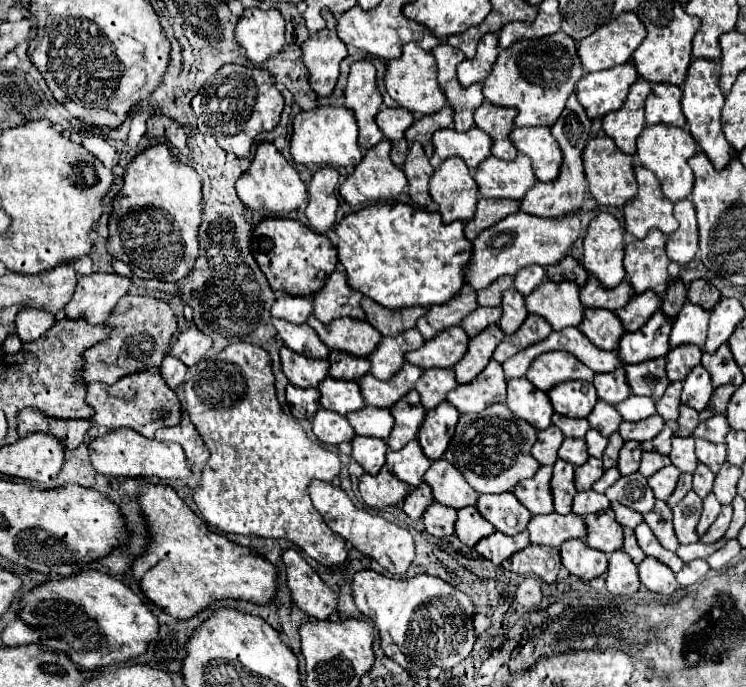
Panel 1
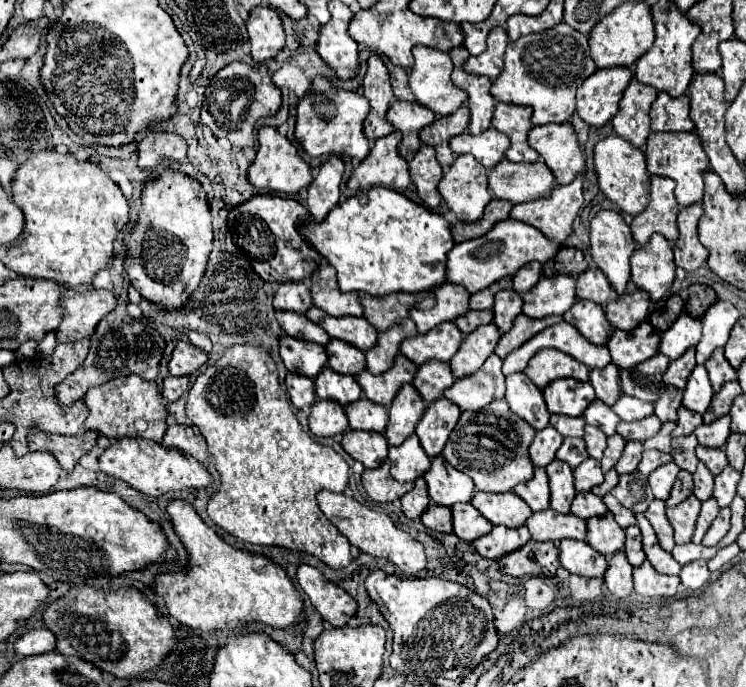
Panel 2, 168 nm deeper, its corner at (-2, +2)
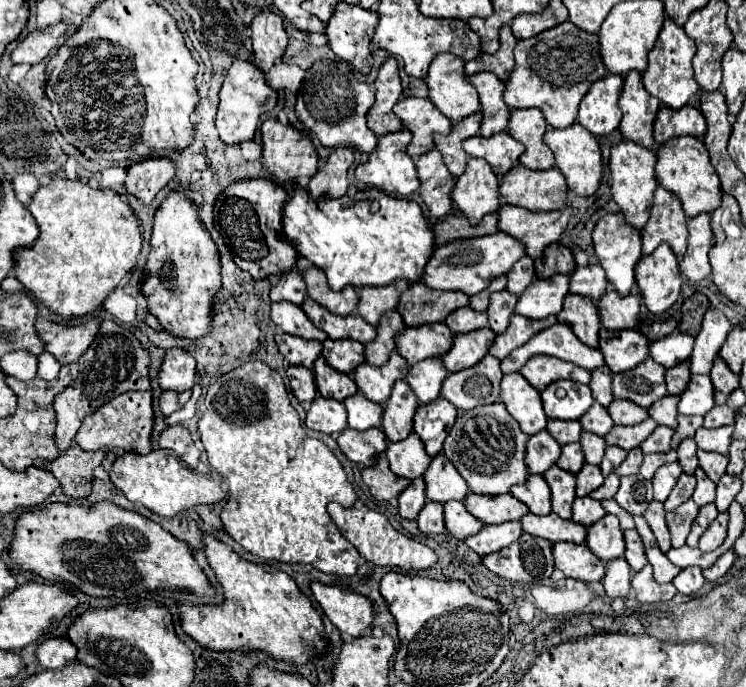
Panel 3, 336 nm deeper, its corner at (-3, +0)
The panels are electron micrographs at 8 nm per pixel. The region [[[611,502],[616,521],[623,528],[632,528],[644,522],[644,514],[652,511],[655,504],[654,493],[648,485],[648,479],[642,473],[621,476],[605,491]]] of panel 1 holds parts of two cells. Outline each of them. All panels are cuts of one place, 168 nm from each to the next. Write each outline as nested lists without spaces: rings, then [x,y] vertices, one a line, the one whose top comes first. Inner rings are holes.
[[[639,472],[618,478],[618,481],[605,491],[605,495],[611,503],[621,503],[643,516],[652,511],[655,504],[654,493],[648,485],[648,479]]]
[[[611,503],[610,508],[613,509],[616,521],[618,521],[623,528],[628,527],[634,530],[637,525],[644,522],[644,516],[642,514],[621,505],[621,503]]]

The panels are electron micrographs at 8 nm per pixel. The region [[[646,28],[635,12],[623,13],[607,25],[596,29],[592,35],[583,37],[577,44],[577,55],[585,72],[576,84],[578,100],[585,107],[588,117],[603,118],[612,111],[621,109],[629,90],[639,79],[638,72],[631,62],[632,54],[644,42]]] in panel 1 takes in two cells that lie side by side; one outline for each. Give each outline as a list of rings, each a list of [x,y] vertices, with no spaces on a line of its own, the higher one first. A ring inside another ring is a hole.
[[[635,12],[623,13],[607,25],[596,29],[592,35],[583,37],[577,44],[577,55],[580,58],[585,74],[605,71],[617,67],[632,58],[632,54],[640,43],[644,42],[646,28]]]
[[[629,61],[612,69],[584,74],[575,90],[586,114],[593,120],[621,109],[638,79],[634,64]]]

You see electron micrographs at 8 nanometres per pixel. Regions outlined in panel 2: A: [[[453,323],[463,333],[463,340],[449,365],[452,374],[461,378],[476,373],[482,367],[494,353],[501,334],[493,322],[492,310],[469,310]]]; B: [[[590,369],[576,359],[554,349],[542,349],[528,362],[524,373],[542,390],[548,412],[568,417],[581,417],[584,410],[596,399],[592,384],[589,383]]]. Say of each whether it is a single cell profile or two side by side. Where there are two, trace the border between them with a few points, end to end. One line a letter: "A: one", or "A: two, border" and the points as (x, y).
A: two, border (492, 322), (482, 324), (463, 336)
B: two, border (588, 382), (572, 377), (556, 378), (542, 390)

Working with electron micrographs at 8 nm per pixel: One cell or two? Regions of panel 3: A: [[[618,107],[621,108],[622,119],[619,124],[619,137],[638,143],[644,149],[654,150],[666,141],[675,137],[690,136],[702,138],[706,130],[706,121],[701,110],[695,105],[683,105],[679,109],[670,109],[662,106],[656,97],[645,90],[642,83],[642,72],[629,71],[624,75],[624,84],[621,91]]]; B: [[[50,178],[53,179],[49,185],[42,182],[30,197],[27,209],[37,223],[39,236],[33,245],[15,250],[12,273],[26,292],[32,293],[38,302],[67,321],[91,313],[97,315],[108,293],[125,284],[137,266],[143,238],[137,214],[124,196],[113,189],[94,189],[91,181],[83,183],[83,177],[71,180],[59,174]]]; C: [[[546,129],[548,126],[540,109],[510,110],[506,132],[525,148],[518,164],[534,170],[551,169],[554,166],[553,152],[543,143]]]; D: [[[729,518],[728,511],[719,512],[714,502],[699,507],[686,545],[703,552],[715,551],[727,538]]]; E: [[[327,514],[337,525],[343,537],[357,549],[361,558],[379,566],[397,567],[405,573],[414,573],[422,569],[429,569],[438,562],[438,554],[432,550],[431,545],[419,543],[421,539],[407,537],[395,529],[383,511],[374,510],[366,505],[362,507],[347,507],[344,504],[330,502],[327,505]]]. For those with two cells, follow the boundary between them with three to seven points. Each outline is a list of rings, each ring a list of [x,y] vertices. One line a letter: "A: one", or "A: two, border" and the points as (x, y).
A: two, border (662, 106), (656, 113), (652, 124), (653, 139), (657, 145)
B: one
C: one
D: two, border (720, 512), (700, 536), (697, 543), (698, 547)
E: one

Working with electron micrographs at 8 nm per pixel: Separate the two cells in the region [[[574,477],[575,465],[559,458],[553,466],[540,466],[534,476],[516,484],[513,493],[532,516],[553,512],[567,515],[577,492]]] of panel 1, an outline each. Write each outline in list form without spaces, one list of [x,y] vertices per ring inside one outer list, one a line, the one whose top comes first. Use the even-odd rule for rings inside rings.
[[[557,459],[553,465],[551,487],[554,509],[560,515],[571,513],[573,497],[577,492],[574,477],[575,465],[564,459]]]
[[[540,466],[538,472],[520,481],[513,489],[518,501],[528,508],[533,515],[541,515],[555,512],[551,479],[553,466]]]

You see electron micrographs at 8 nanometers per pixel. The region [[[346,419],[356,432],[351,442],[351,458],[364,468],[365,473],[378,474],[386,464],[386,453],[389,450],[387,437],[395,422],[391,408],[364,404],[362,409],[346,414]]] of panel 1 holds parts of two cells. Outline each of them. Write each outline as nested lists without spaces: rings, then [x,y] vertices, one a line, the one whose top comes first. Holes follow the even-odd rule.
[[[364,404],[362,409],[346,414],[356,436],[376,437],[387,440],[394,426],[391,408],[376,408]]]
[[[354,436],[352,439],[351,458],[363,467],[365,473],[376,475],[386,464],[389,450],[387,440],[376,437]]]

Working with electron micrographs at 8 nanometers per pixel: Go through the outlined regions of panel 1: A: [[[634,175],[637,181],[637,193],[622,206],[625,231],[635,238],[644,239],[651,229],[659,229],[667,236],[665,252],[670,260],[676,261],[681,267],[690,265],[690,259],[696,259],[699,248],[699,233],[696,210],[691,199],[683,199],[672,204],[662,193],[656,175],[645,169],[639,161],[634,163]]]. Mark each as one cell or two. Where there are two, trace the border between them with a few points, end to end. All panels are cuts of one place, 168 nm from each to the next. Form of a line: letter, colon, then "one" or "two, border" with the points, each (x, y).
A: two, border (673, 204), (672, 213), (678, 225), (667, 236)

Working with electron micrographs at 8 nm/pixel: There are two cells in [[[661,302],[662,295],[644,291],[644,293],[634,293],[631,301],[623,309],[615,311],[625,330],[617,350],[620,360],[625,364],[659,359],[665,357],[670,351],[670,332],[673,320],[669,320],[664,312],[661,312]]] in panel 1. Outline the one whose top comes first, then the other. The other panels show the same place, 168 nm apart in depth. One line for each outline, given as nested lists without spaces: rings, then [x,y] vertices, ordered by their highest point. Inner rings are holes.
[[[652,291],[633,294],[631,301],[620,310],[615,311],[625,332],[637,331],[650,320],[650,317],[661,308],[662,295]]]
[[[659,310],[650,317],[643,328],[624,332],[617,350],[620,360],[625,364],[631,364],[665,357],[671,349],[672,323],[673,320],[669,320],[664,312]]]

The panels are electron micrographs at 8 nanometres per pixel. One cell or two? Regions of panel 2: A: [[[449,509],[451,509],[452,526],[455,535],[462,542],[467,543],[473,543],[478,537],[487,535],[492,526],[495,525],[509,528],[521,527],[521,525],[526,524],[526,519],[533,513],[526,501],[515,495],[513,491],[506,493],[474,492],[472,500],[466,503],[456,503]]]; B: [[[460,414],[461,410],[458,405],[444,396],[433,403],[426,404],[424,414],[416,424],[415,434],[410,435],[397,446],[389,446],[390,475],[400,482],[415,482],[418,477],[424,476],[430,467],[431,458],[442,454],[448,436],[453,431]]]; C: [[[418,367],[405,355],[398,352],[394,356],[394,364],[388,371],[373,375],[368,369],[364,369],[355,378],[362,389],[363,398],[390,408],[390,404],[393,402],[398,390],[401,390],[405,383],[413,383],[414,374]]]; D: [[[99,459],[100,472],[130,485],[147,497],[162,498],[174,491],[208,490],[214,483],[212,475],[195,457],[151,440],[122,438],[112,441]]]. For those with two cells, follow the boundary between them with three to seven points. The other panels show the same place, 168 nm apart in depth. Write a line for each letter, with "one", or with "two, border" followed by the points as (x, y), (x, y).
A: two, border (469, 501), (480, 513), (492, 525)
B: two, border (414, 434), (418, 437), (422, 449), (431, 457)
C: one
D: one

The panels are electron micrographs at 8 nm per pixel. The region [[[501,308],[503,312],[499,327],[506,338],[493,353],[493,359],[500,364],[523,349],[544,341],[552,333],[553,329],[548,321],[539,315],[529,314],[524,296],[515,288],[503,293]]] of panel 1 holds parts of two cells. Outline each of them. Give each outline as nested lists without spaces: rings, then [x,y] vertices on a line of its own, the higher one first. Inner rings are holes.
[[[515,288],[507,289],[503,293],[501,308],[503,312],[499,327],[507,337],[516,333],[517,329],[522,326],[522,323],[529,315],[529,311],[524,296]]]
[[[529,314],[516,333],[507,336],[498,344],[494,350],[493,359],[503,364],[509,357],[513,357],[523,349],[544,341],[552,330],[551,325],[543,317]]]

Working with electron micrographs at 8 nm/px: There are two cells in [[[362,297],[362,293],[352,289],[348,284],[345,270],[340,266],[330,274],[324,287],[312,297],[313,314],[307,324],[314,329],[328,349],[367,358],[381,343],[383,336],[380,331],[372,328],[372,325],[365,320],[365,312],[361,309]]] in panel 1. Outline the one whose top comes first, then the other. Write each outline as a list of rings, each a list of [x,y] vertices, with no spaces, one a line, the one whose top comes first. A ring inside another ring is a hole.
[[[338,266],[328,277],[324,287],[312,297],[314,317],[324,325],[342,317],[365,320],[365,312],[361,309],[362,297],[362,293],[348,284],[345,270]]]
[[[312,314],[307,324],[314,329],[328,349],[349,353],[354,357],[369,357],[383,338],[380,331],[372,328],[367,320],[351,317],[335,319],[331,324],[324,325]]]

